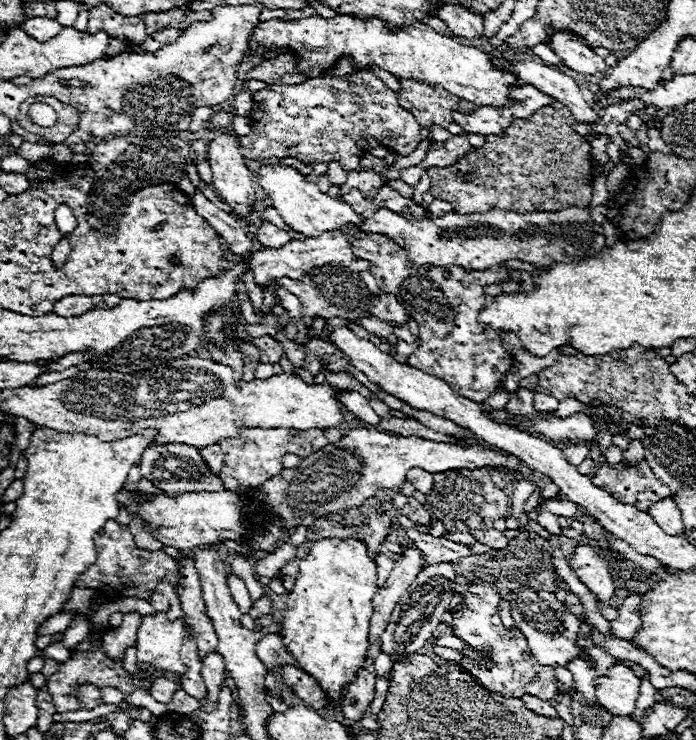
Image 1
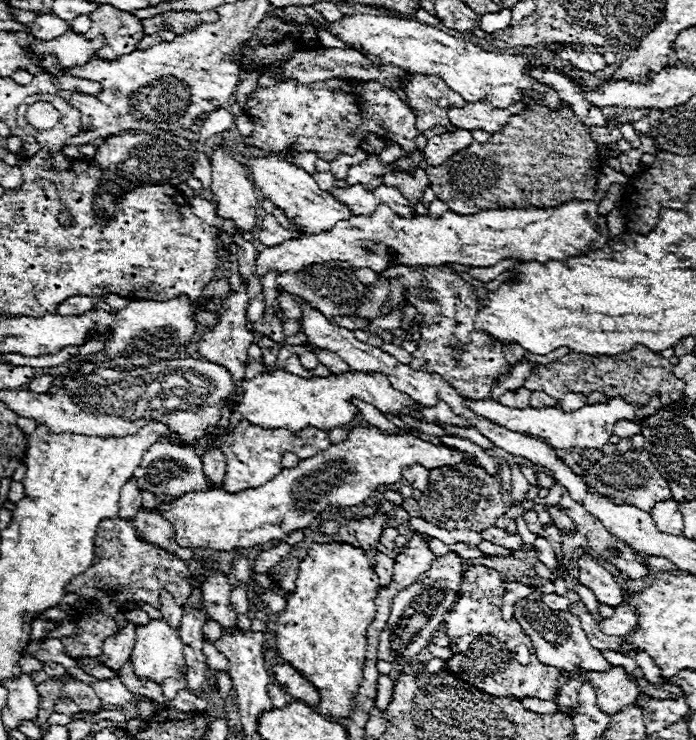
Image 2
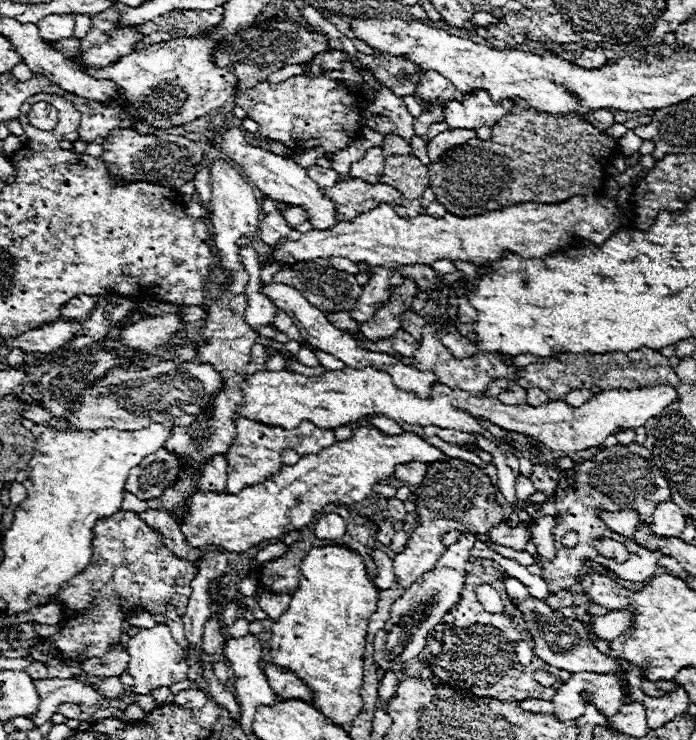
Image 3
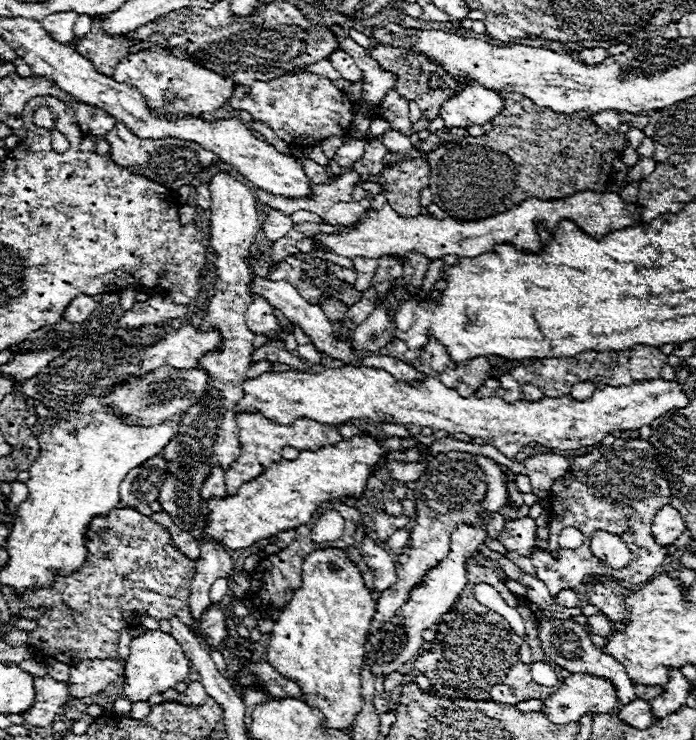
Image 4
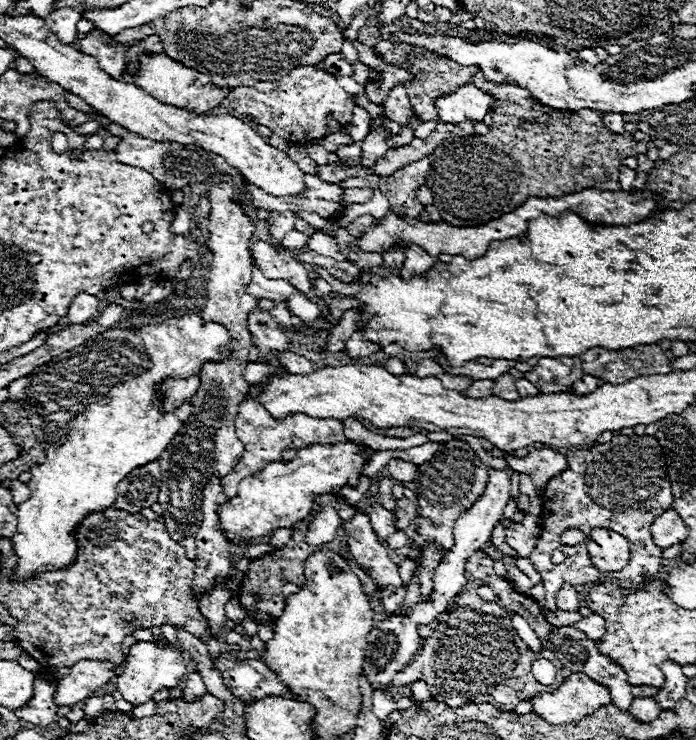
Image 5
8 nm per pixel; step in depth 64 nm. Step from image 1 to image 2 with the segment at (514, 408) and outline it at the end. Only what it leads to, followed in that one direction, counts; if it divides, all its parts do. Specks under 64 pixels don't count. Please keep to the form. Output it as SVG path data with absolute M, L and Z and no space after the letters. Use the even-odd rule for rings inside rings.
M518 388L514 392L506 392L500 396L500 402L504 406L514 406L514 408L530 408L530 392L526 388Z

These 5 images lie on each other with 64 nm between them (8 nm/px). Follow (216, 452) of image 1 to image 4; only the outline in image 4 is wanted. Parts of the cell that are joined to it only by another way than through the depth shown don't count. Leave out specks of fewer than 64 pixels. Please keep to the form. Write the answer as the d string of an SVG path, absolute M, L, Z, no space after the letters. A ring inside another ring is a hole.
M214 466L208 474L208 478L204 480L202 488L200 488L200 496L202 498L224 498L226 496L226 484L224 484L224 470L220 466Z

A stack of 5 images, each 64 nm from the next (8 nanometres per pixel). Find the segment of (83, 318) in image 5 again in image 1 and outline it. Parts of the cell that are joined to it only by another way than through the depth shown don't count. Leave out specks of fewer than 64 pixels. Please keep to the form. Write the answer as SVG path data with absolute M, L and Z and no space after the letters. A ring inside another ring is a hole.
M68 296L68 298L60 298L54 304L54 312L58 316L80 316L92 308L94 306L88 296Z

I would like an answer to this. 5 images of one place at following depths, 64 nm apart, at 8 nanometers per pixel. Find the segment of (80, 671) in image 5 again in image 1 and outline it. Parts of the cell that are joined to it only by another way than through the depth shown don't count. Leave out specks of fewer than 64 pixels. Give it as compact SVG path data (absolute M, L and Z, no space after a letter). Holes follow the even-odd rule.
M138 612L124 614L124 622L118 628L112 628L112 630L108 630L102 636L102 640L104 640L104 652L108 656L112 656L114 660L122 658L124 650L128 646L136 644L136 634L138 634L140 622L142 622L142 614L138 614Z

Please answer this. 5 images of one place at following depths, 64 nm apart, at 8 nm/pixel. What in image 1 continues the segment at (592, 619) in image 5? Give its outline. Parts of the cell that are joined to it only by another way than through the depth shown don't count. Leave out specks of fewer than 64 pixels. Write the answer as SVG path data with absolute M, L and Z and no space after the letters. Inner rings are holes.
M632 594L632 596L624 598L622 606L618 608L618 618L614 622L610 622L614 636L632 640L634 634L642 628L642 620L638 614L638 606L640 606L642 598L644 598L644 594Z

